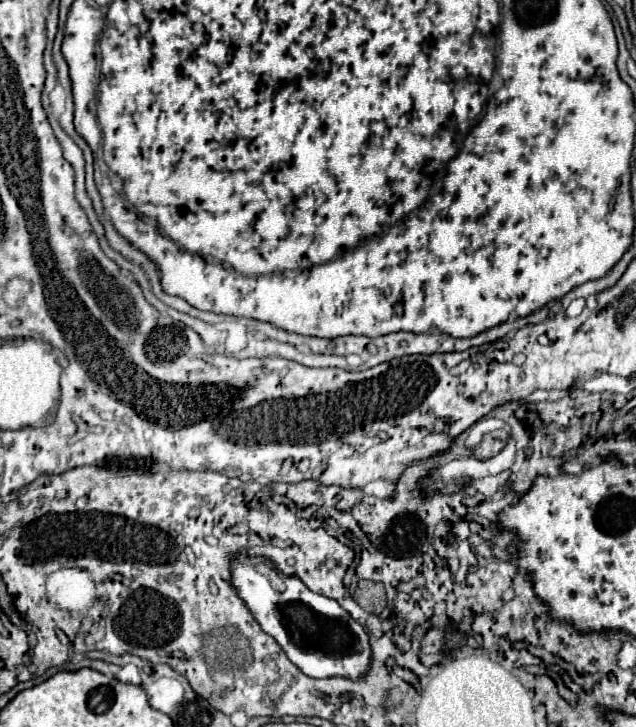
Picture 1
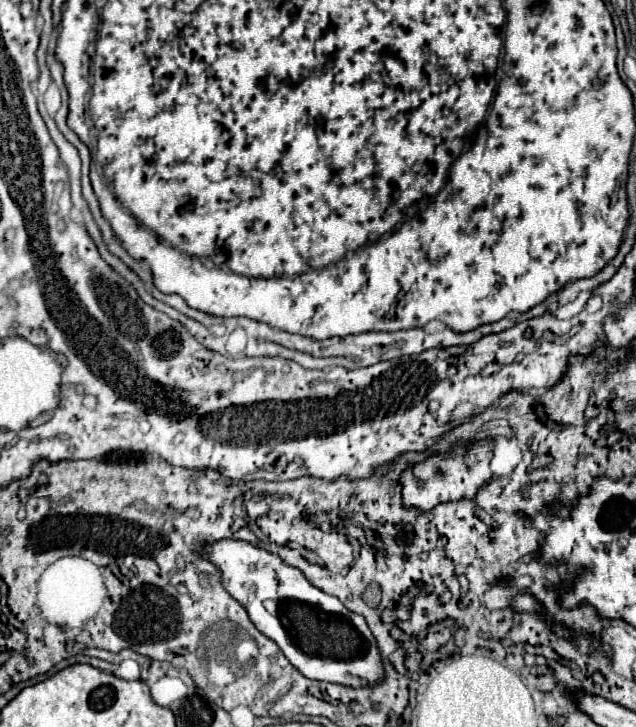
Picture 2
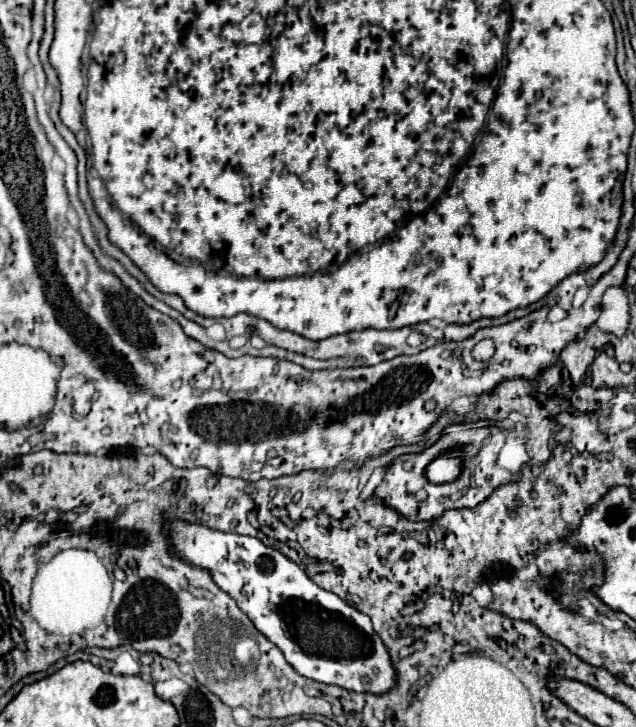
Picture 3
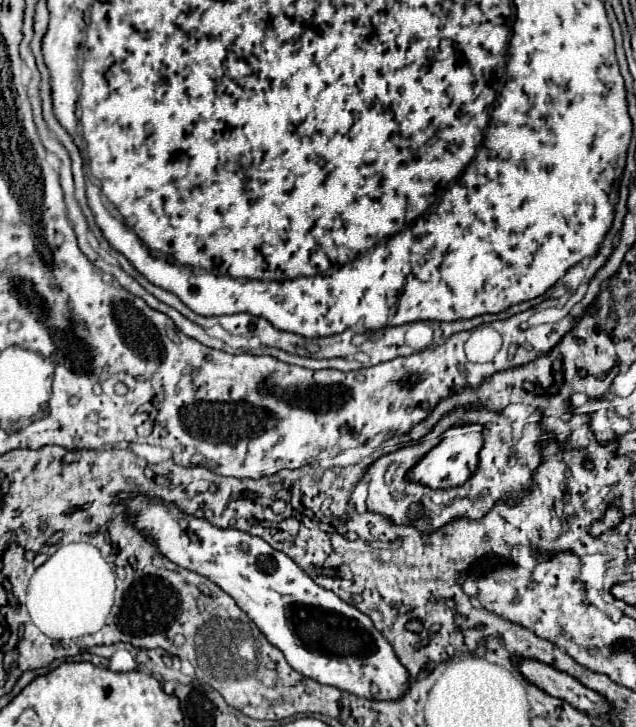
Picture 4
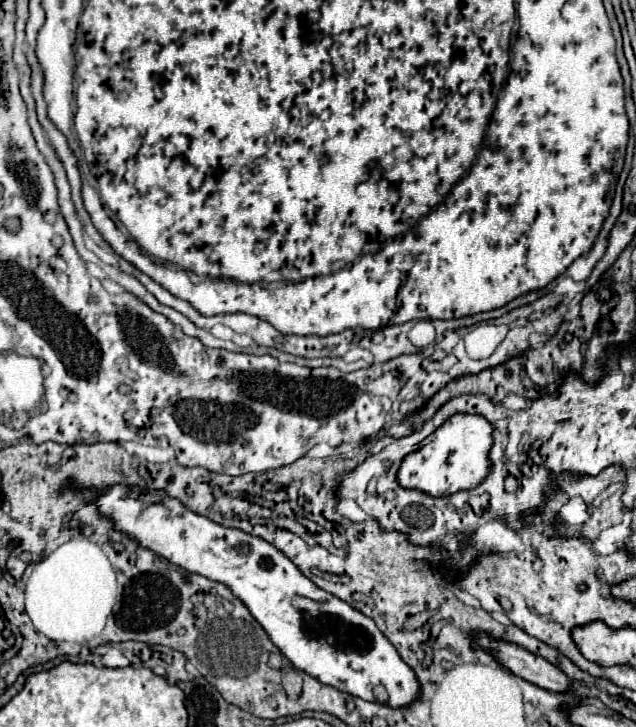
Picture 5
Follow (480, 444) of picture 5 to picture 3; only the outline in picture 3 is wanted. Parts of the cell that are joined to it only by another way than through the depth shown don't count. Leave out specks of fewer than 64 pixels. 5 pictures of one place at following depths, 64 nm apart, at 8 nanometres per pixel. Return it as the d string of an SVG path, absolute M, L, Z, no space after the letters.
M452 452L452 454L440 456L432 464L428 464L428 468L426 468L428 480L432 480L434 484L444 484L444 482L460 476L460 464L462 462L458 456L460 456L460 452Z

